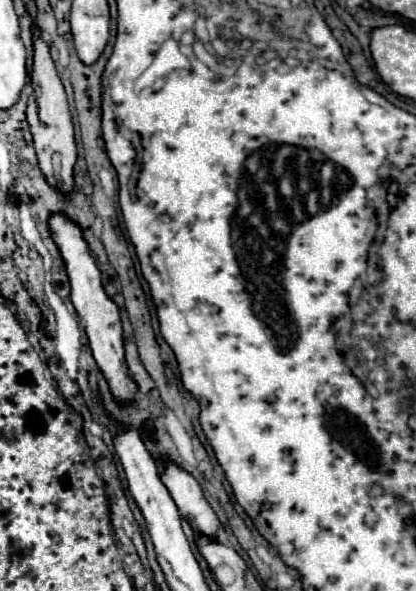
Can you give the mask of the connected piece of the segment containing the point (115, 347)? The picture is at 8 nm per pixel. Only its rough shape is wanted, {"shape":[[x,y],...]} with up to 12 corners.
{"shape":[[49,217],[71,301],[111,393],[137,385],[123,357],[119,307],[103,289],[81,227]]}

